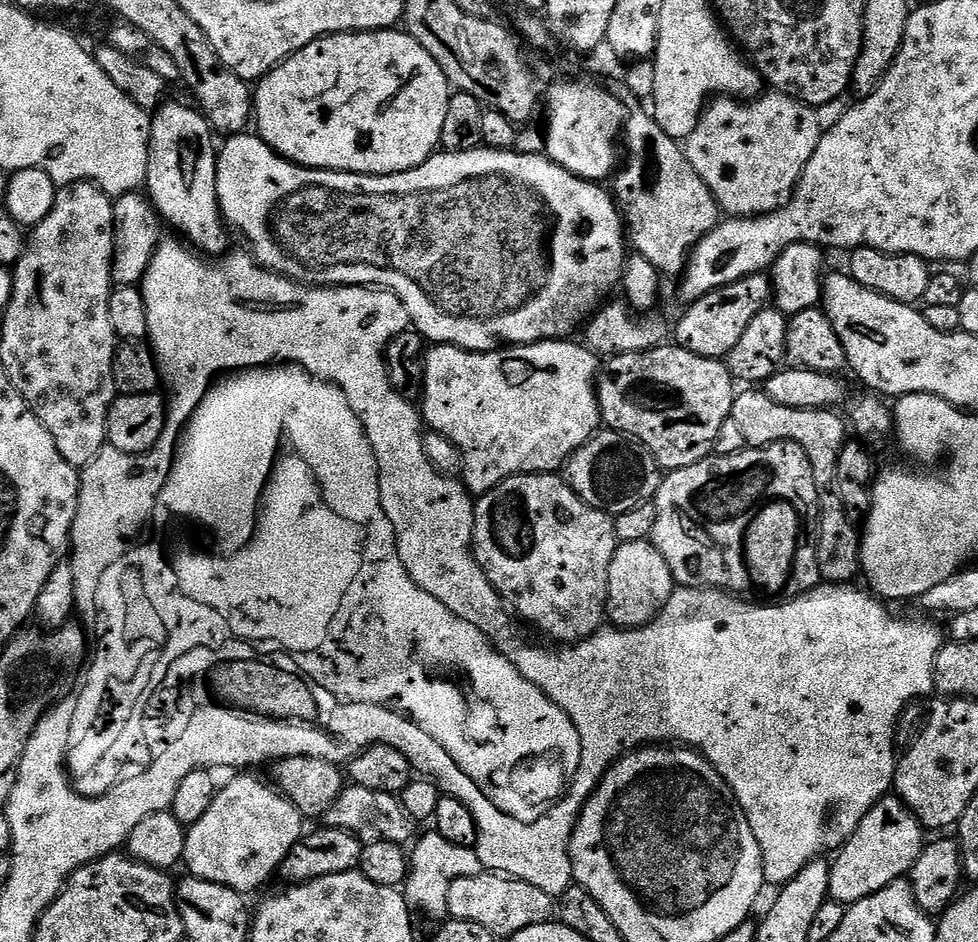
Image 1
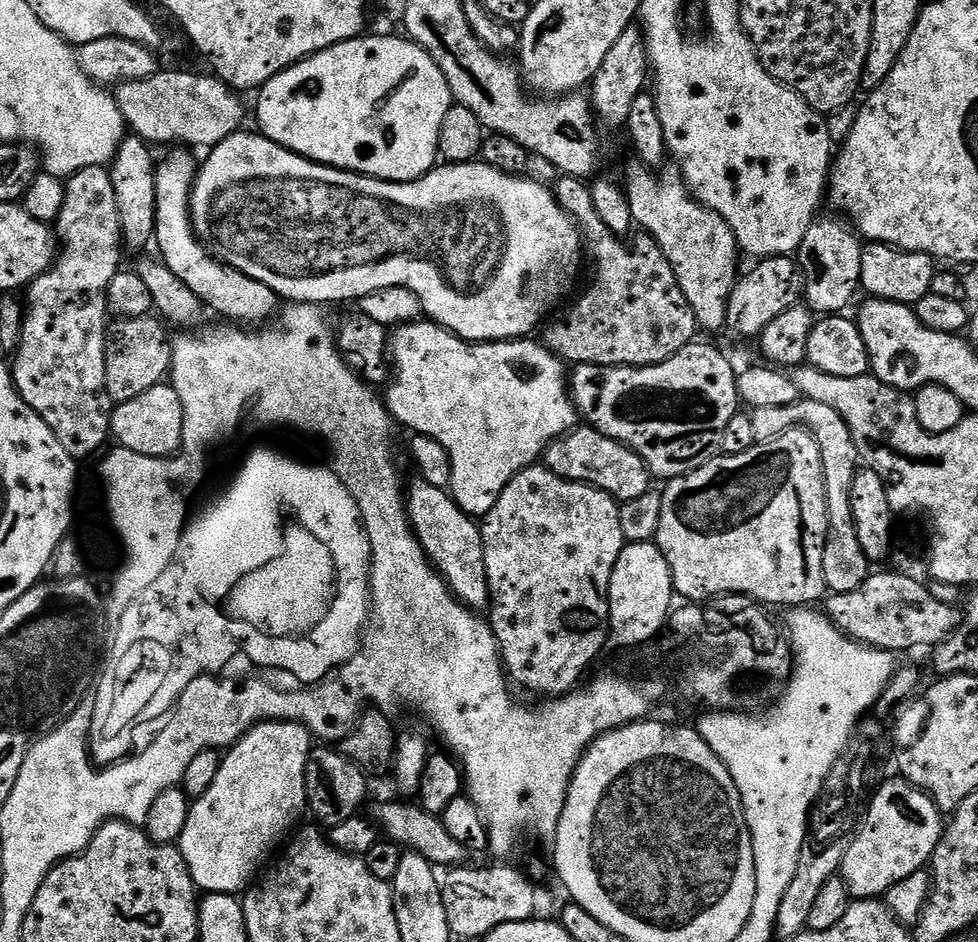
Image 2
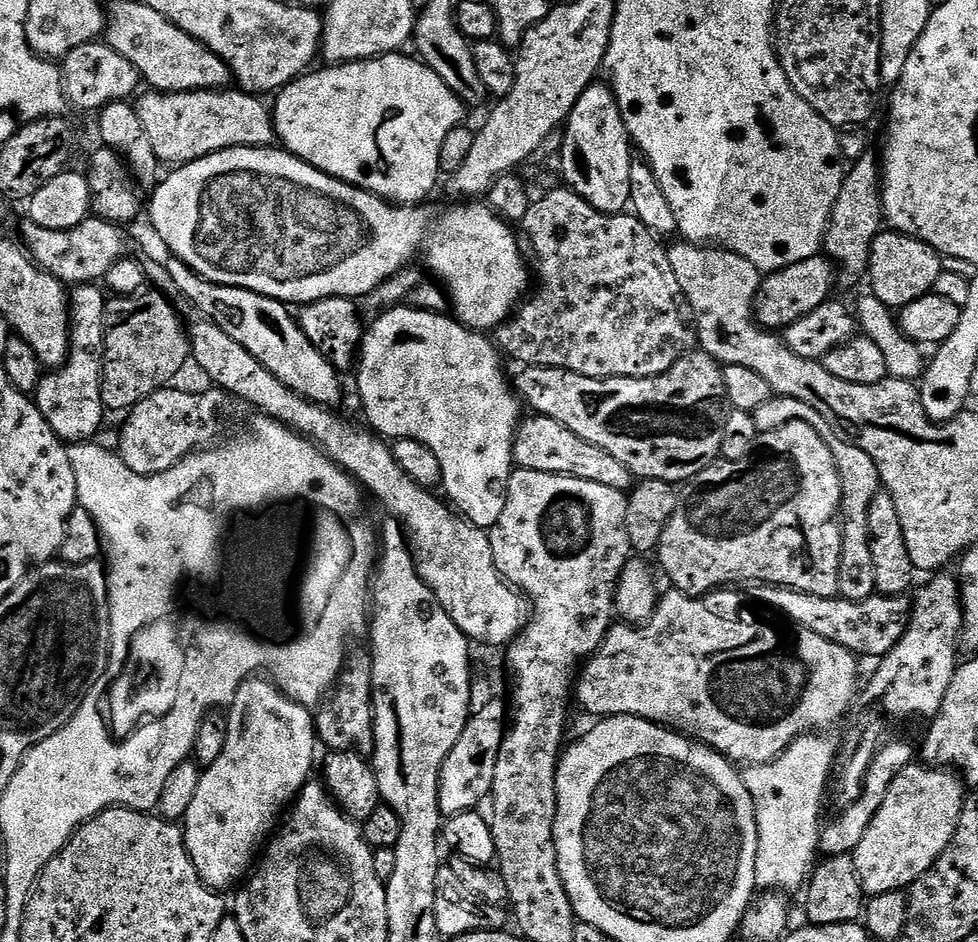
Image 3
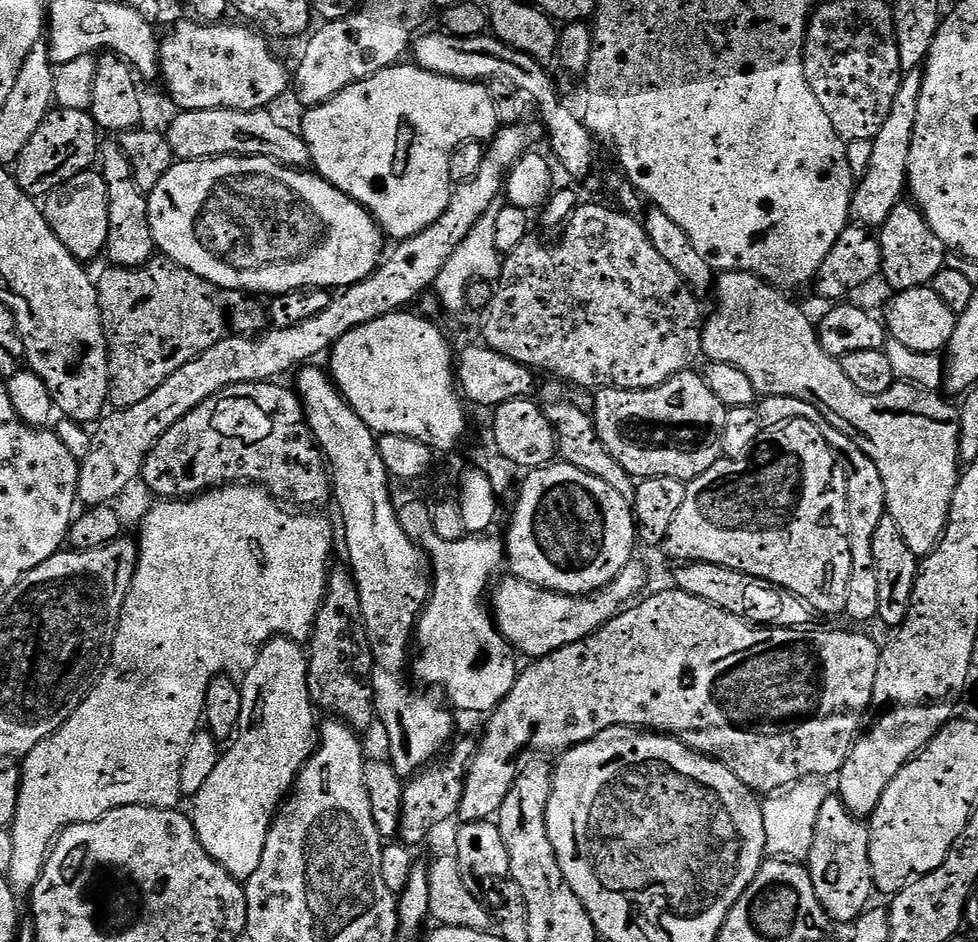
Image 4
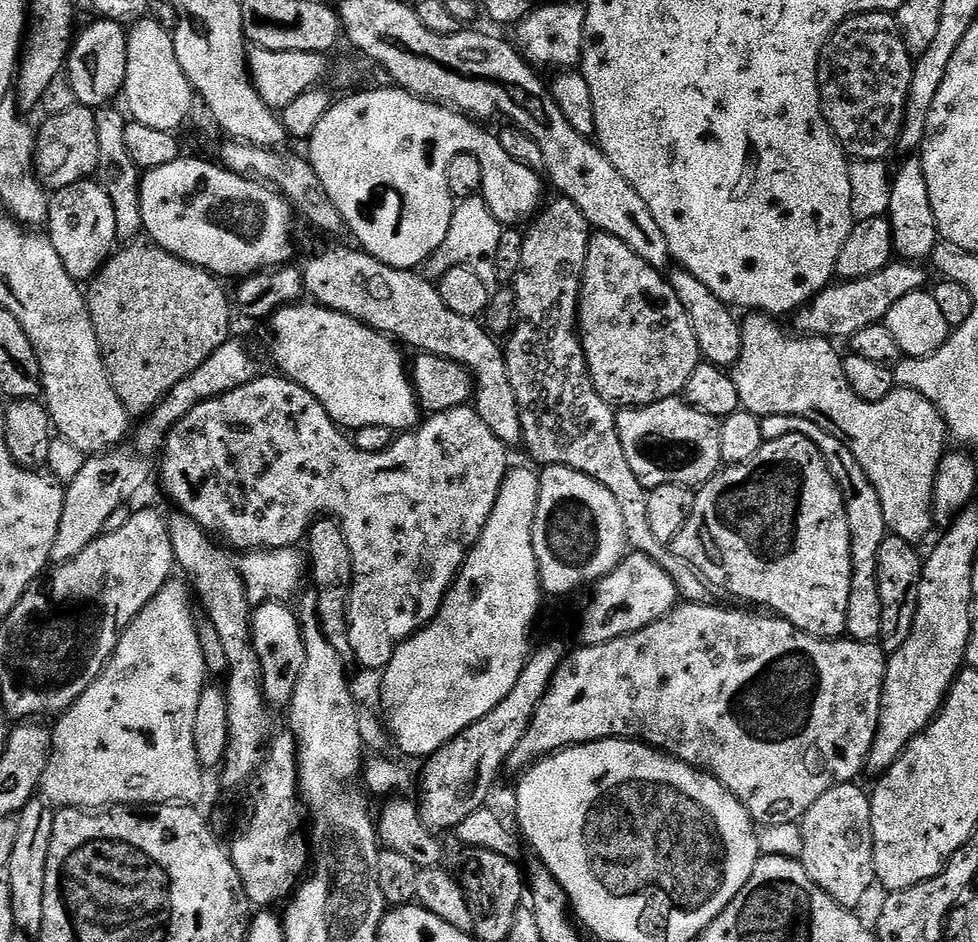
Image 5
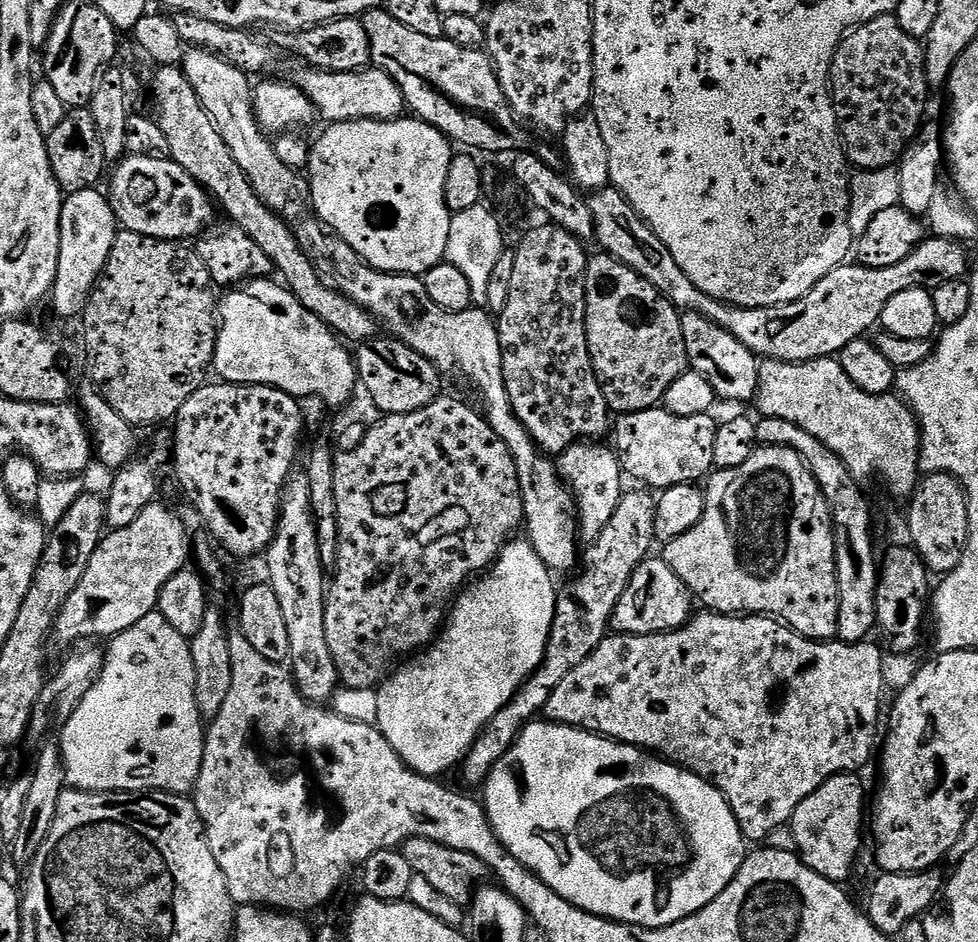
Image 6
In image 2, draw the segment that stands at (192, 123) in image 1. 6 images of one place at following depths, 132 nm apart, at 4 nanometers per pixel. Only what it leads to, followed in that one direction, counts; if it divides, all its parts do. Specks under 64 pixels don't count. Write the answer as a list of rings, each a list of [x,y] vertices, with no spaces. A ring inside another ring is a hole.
[[[180,146],[175,149],[177,152],[169,154],[165,160],[161,159],[156,165],[156,235],[154,237],[154,248],[157,248],[159,259],[171,270],[194,294],[198,294],[201,305],[213,308],[220,316],[225,316],[225,321],[239,322],[244,326],[252,326],[255,320],[268,316],[276,308],[278,297],[270,286],[260,284],[254,278],[242,274],[238,269],[221,262],[215,255],[210,254],[203,248],[201,237],[197,236],[192,226],[192,188],[196,184],[196,173],[198,171],[198,160],[191,156],[193,154],[187,147]]]

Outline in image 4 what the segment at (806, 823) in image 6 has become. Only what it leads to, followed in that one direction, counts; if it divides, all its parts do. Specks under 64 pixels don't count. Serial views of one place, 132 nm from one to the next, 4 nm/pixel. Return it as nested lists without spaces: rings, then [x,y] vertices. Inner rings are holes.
[[[829,794],[818,810],[806,867],[812,879],[814,894],[818,894],[818,902],[829,921],[836,923],[837,920],[844,926],[851,925],[873,903],[868,824],[863,819],[852,816],[840,801],[839,795]]]

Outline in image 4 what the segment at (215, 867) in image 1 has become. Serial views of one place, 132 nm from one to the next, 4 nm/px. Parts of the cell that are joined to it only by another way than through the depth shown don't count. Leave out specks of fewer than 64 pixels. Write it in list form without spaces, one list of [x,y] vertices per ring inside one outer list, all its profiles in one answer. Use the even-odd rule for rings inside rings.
[[[287,636],[267,640],[260,647],[250,670],[243,673],[240,693],[242,718],[236,727],[236,734],[223,749],[218,766],[214,766],[214,774],[206,778],[202,790],[198,790],[191,801],[190,815],[198,842],[202,842],[206,854],[210,854],[210,858],[214,858],[234,879],[246,882],[258,870],[262,850],[266,850],[268,830],[280,805],[291,793],[297,773],[304,768],[304,763],[312,756],[312,750],[318,743],[318,712],[308,693],[308,657],[305,649]]]

